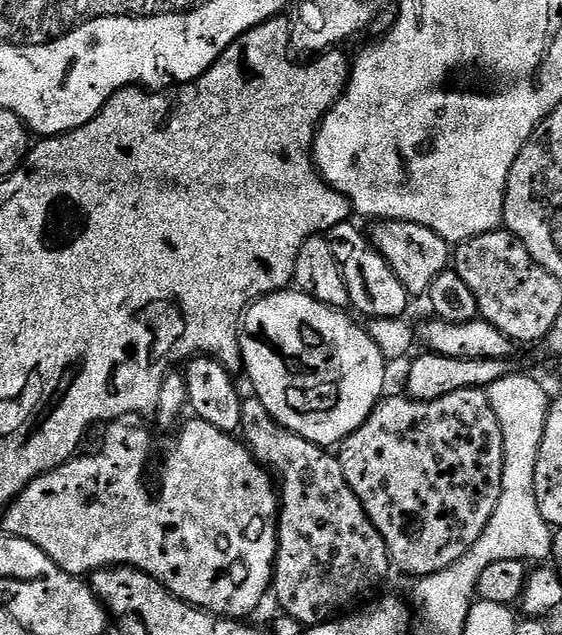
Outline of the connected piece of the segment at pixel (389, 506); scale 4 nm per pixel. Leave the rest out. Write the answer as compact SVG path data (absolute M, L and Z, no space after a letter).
M463 389L459 393L447 393L430 403L420 405L409 405L405 411L405 419L397 419L397 411L393 407L388 407L388 402L378 403L376 409L369 414L367 421L363 421L361 428L354 435L348 435L344 443L339 447L339 458L343 465L343 477L347 477L347 485L359 497L367 517L379 529L383 541L389 550L389 561L394 568L406 571L412 577L423 575L434 575L443 569L447 569L459 557L466 555L479 541L483 529L487 529L487 521L495 513L495 505L499 505L499 493L503 485L503 429L499 429L499 417L495 417L495 409L491 409L488 394L481 389Z

